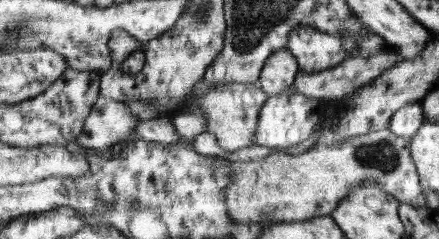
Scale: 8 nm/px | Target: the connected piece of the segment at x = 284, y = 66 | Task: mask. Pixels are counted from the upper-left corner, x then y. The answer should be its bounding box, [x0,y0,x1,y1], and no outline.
[257,47,299,98]

